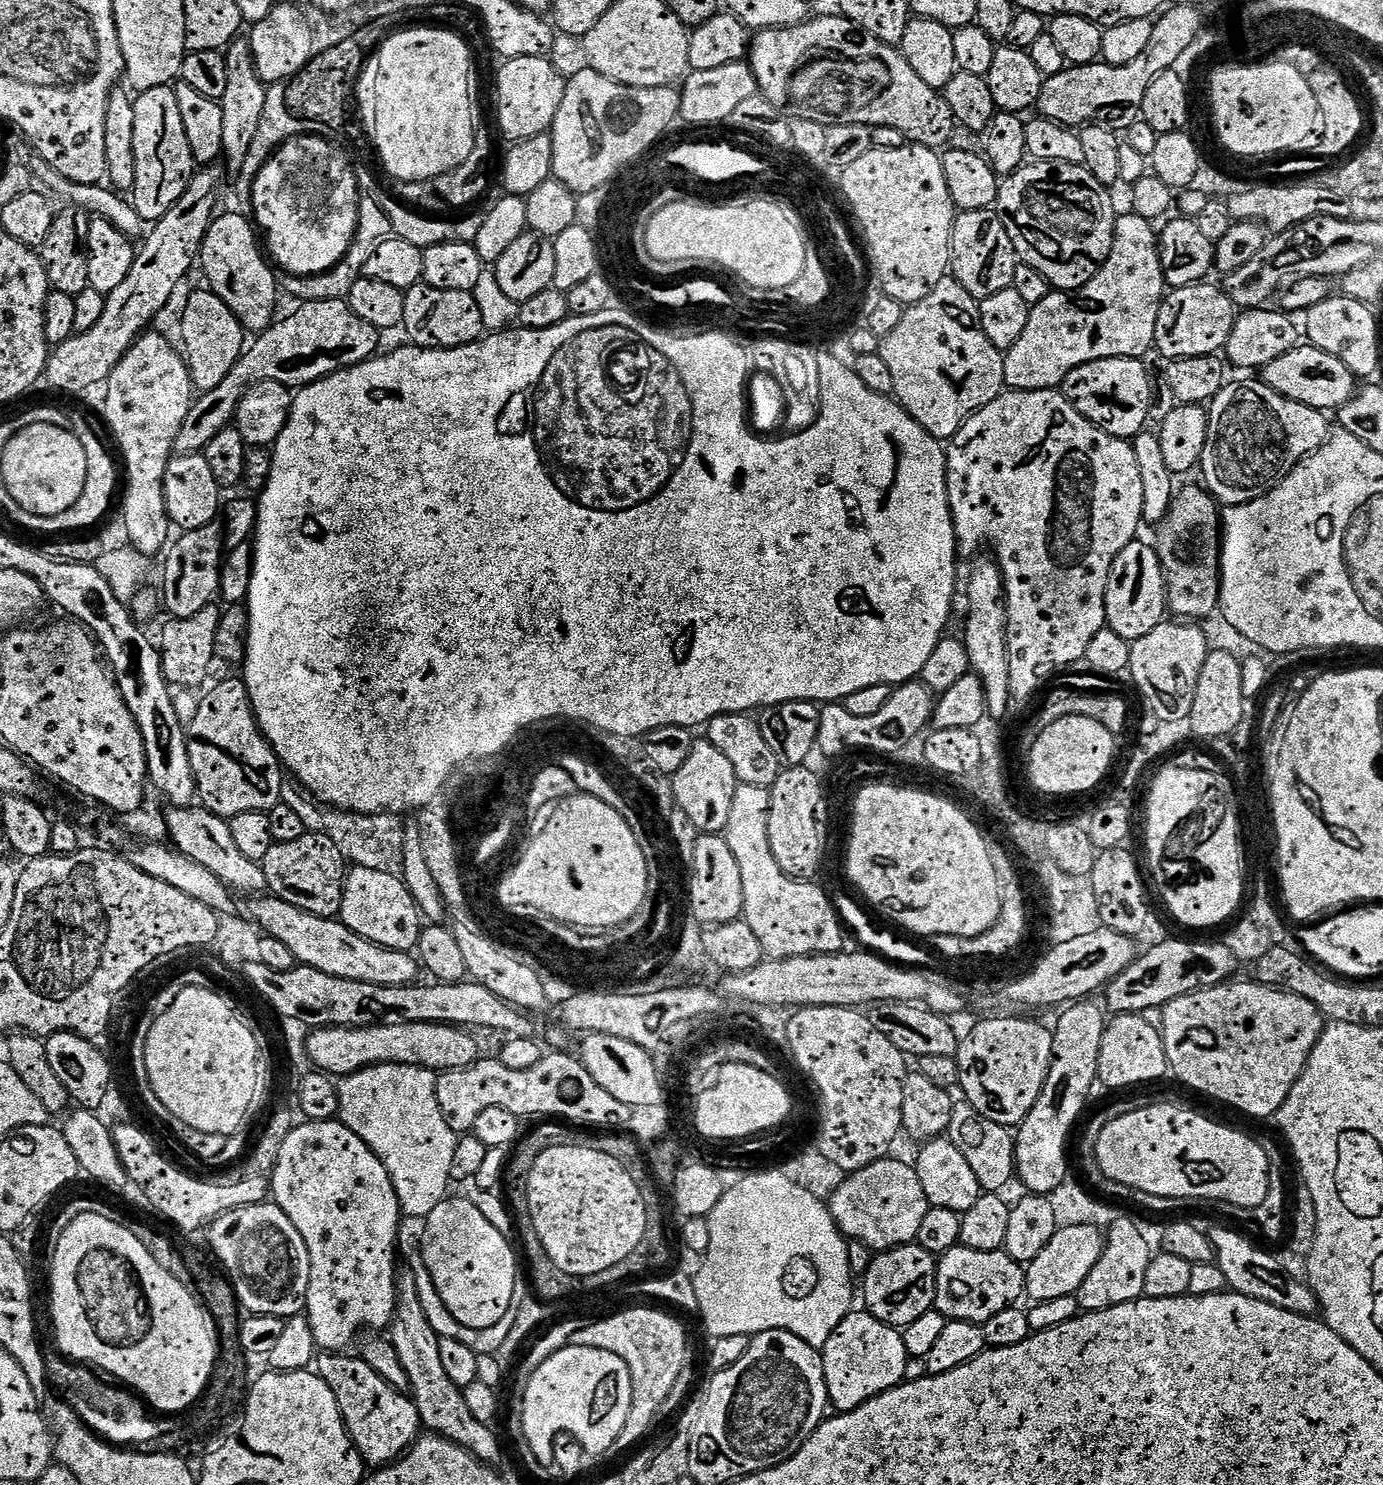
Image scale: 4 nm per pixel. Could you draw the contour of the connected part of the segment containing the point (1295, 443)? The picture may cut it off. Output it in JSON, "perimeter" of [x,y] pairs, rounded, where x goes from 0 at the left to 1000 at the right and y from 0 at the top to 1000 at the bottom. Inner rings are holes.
{"perimeter":[[[902,256],[900,259],[886,258],[873,275],[873,292],[866,318],[871,320],[870,328],[876,331],[877,337],[889,342],[907,338],[923,329],[944,308],[953,304],[962,293],[960,283],[957,281],[960,279],[955,275],[936,271],[924,265],[918,259],[908,256]]]}

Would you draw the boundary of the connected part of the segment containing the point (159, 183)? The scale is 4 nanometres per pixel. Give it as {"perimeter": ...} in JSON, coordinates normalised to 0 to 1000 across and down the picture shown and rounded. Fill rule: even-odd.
{"perimeter":[[[127,59],[109,59],[98,65],[97,104],[99,122],[94,128],[95,137],[98,138],[105,149],[116,148],[130,135],[132,131],[134,131],[143,113],[137,104],[137,96],[134,96]]]}

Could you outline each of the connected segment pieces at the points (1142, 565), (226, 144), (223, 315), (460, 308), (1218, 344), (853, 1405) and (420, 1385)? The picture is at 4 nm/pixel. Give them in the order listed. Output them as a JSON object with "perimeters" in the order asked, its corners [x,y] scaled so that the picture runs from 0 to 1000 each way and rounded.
{"perimeters":[[[[819,364],[808,376],[805,376],[800,395],[800,422],[816,432],[832,427],[834,422],[842,420],[845,411],[845,396],[842,394],[839,376],[835,368],[832,366],[826,366],[826,364]]],[[[172,26],[166,30],[163,38],[164,39],[164,50],[166,57],[160,67],[163,87],[161,88],[162,109],[164,115],[168,118],[174,116],[186,95],[186,89],[192,75],[192,69],[194,67],[192,57],[189,55],[185,47],[185,42],[182,30],[179,26]]],[[[153,195],[142,197],[137,201],[133,207],[133,213],[130,215],[130,226],[133,228],[132,237],[134,240],[136,251],[139,253],[139,258],[145,263],[158,260],[172,244],[178,234],[176,219]]],[[[304,190],[293,196],[292,203],[294,203],[294,211],[292,212],[291,221],[291,223],[295,223],[295,226],[298,228],[296,230],[302,234],[330,234],[331,233],[341,232],[351,226],[351,220],[349,209],[346,208],[346,205],[341,197],[317,195]]],[[[868,190],[857,194],[847,195],[837,209],[835,236],[842,240],[842,243],[855,241],[869,241],[884,238],[888,234],[889,222],[895,212],[895,207],[881,191]]],[[[627,882],[614,884],[606,896],[600,898],[594,912],[599,942],[605,952],[616,951],[626,943],[654,931],[657,926],[657,905],[651,900],[653,899],[649,895],[638,892]]],[[[290,861],[287,865],[286,886],[282,893],[282,902],[288,913],[291,914],[291,920],[294,924],[296,937],[301,944],[306,961],[334,974],[349,985],[352,982],[364,980],[364,976],[359,976],[359,971],[357,971],[357,969],[360,967],[359,964],[341,954],[336,944],[335,935],[328,933],[322,925],[318,914],[318,901],[307,885],[300,861]]]]}

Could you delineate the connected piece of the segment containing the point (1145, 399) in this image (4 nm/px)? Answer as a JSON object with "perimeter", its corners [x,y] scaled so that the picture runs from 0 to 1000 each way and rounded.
{"perimeter":[[[803,241],[783,245],[773,252],[768,259],[768,263],[771,269],[791,287],[794,287],[800,292],[808,294],[809,296],[818,297],[831,288],[830,279],[834,269],[833,256],[830,254],[830,248],[828,243],[824,241],[815,242],[814,241]]]}

